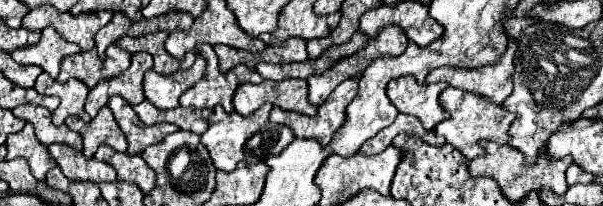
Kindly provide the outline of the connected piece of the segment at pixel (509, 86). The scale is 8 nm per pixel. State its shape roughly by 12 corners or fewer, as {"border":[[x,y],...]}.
{"border":[[509,37],[501,61],[433,69],[427,83],[479,93],[501,105],[513,91],[517,41]]}

